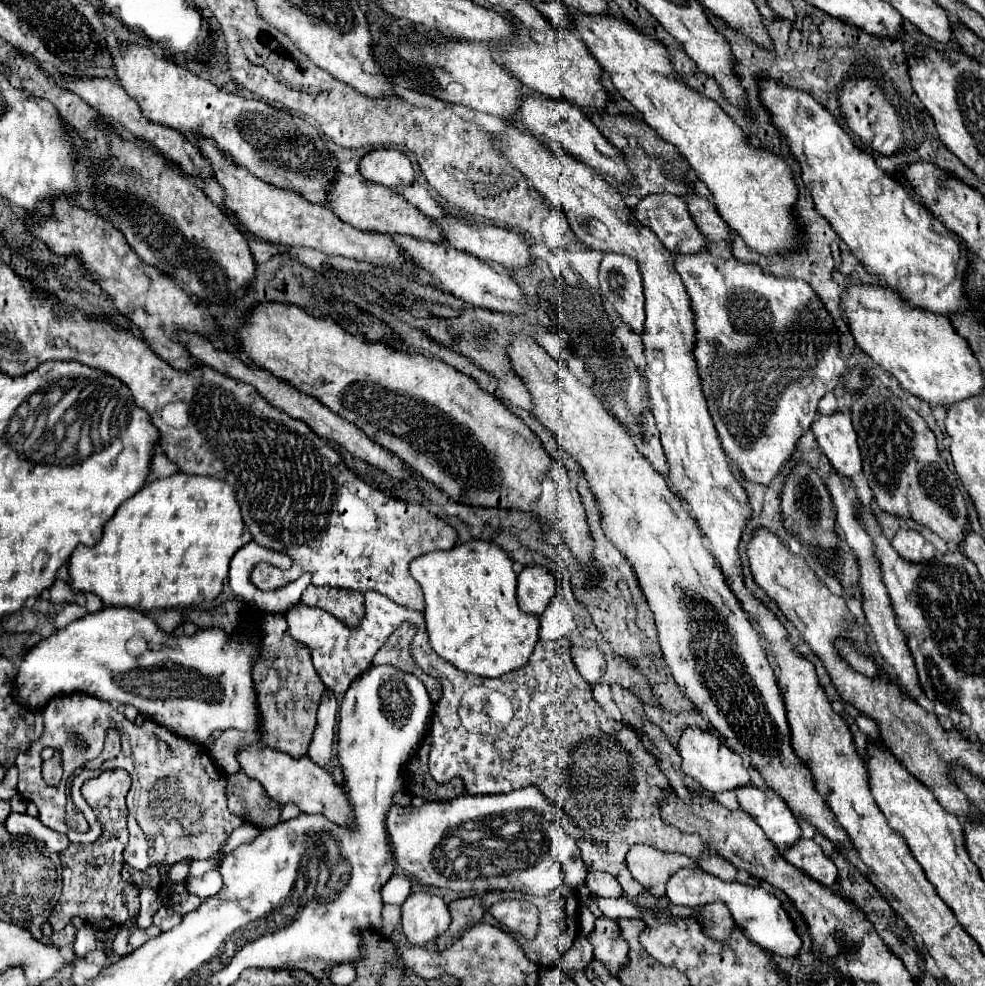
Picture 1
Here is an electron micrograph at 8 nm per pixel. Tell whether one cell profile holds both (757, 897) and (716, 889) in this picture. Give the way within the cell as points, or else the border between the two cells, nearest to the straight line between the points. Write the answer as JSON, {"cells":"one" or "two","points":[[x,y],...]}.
{"cells":"one","points":[[750,905]]}

